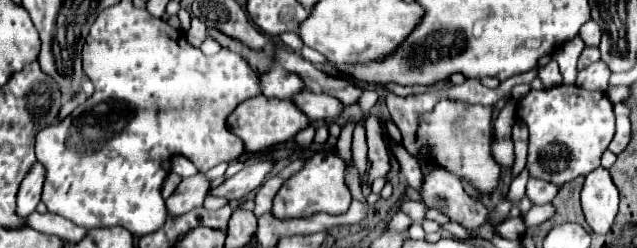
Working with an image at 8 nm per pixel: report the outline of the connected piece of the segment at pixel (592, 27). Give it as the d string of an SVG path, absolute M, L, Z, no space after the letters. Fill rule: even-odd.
M593 19L586 22L579 30L579 36L586 46L599 46L603 31Z

